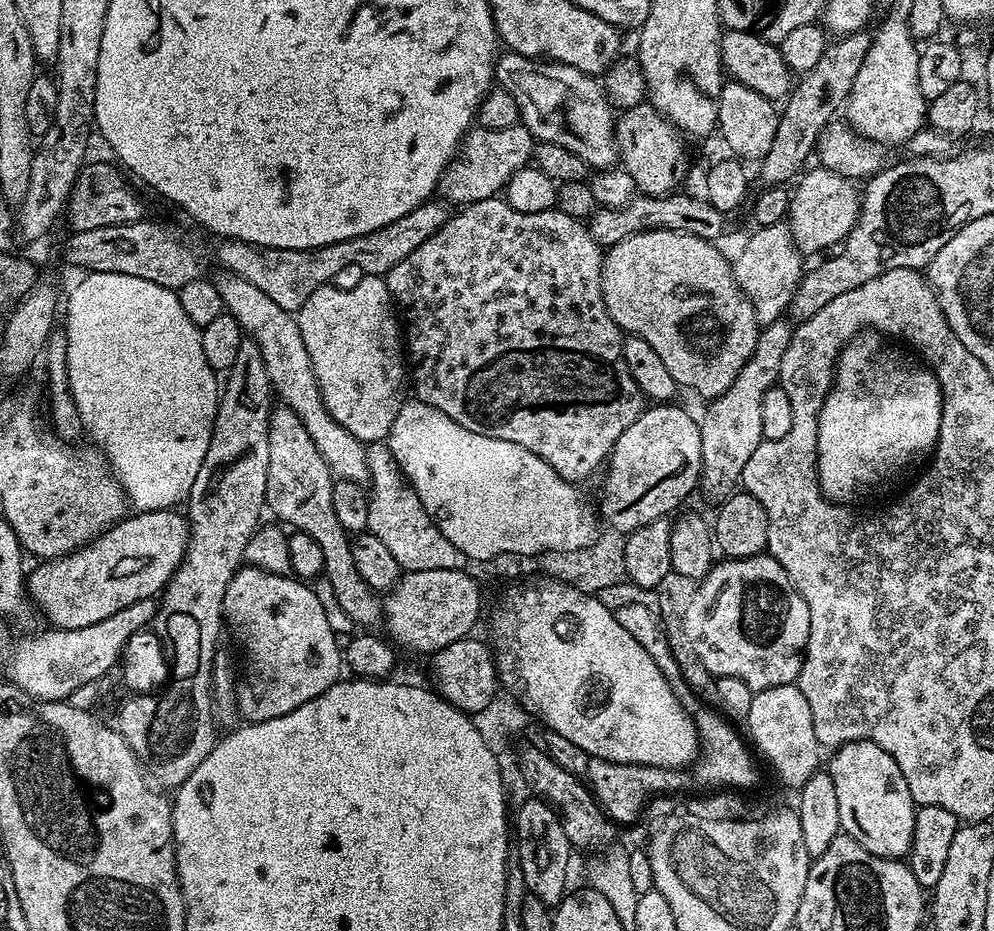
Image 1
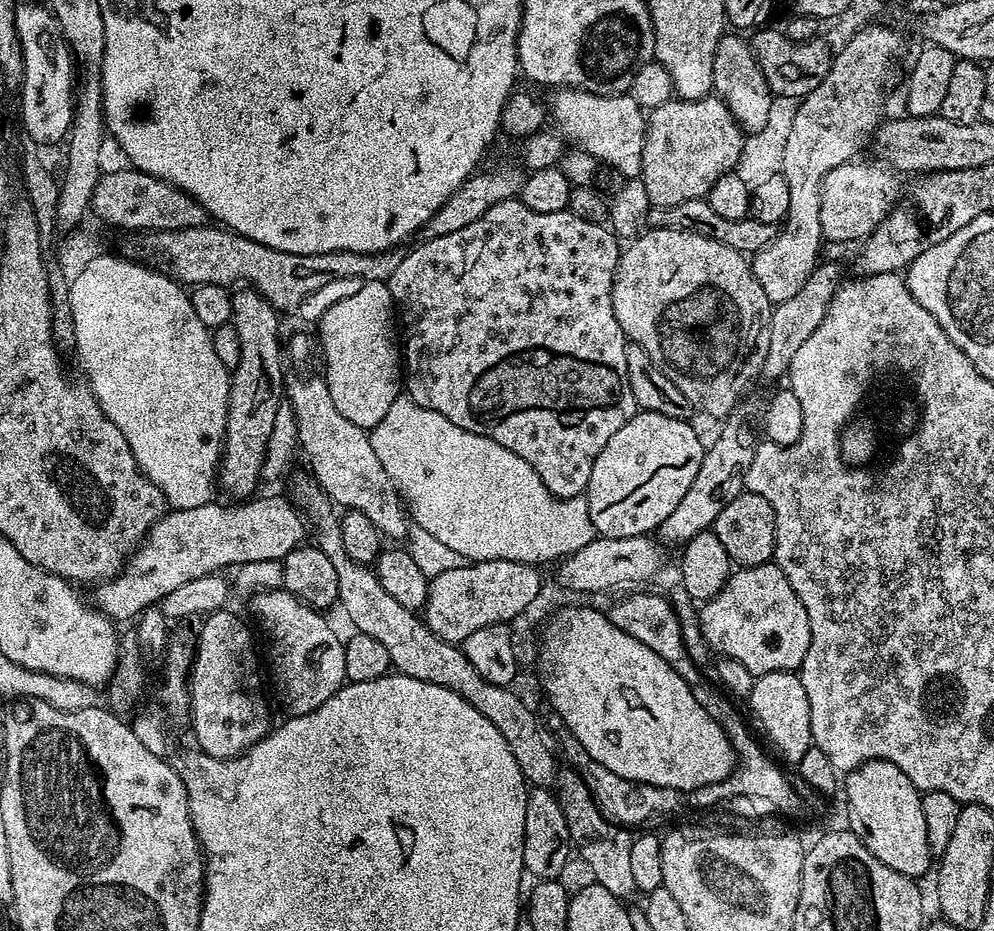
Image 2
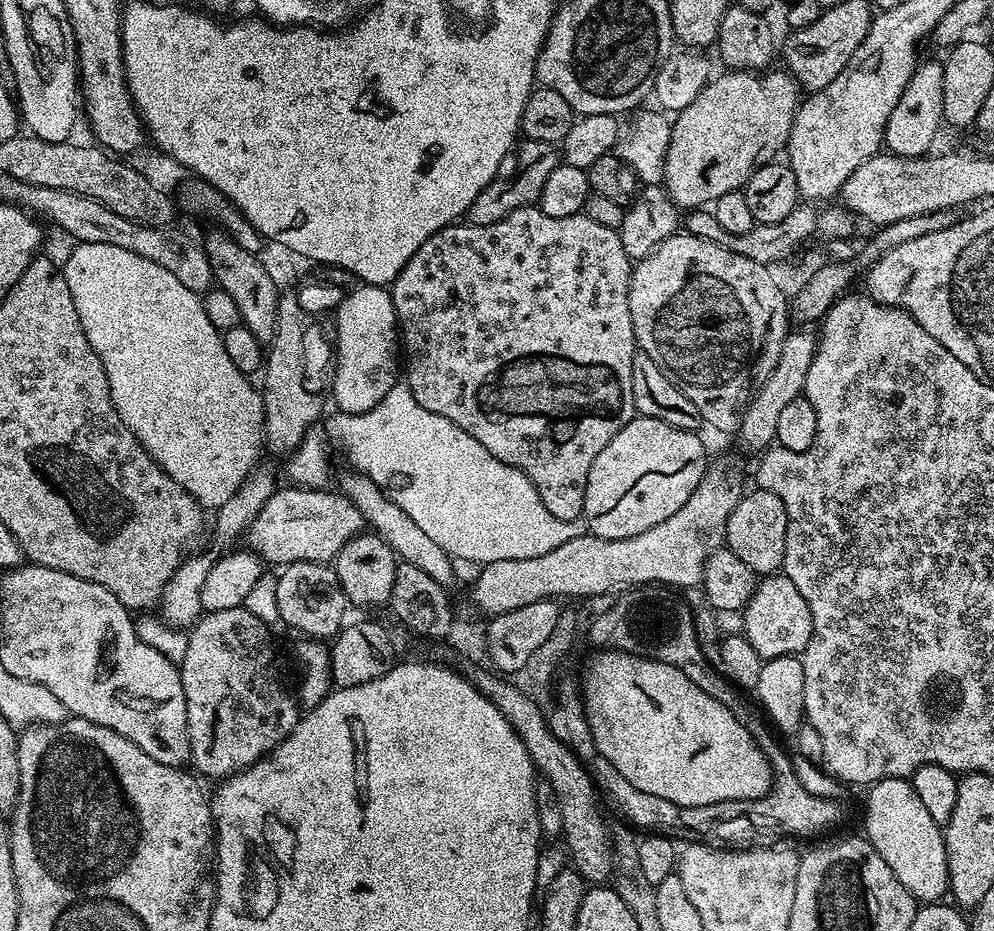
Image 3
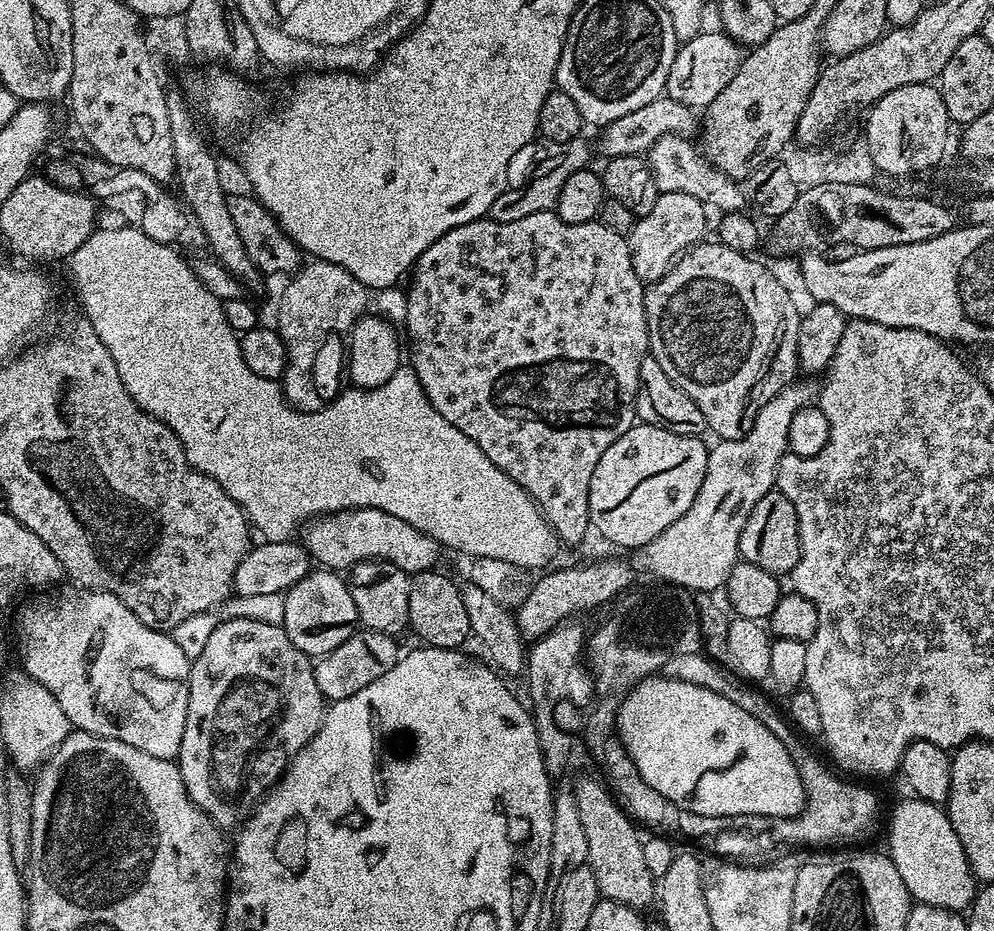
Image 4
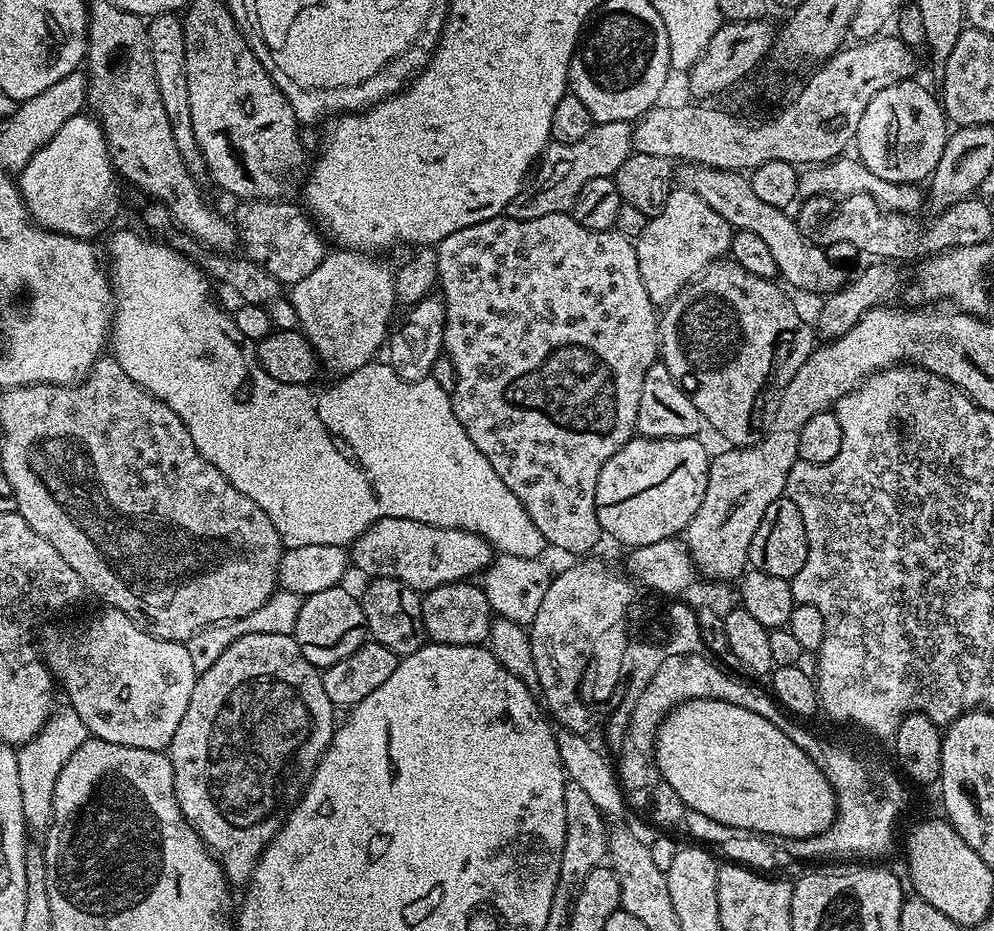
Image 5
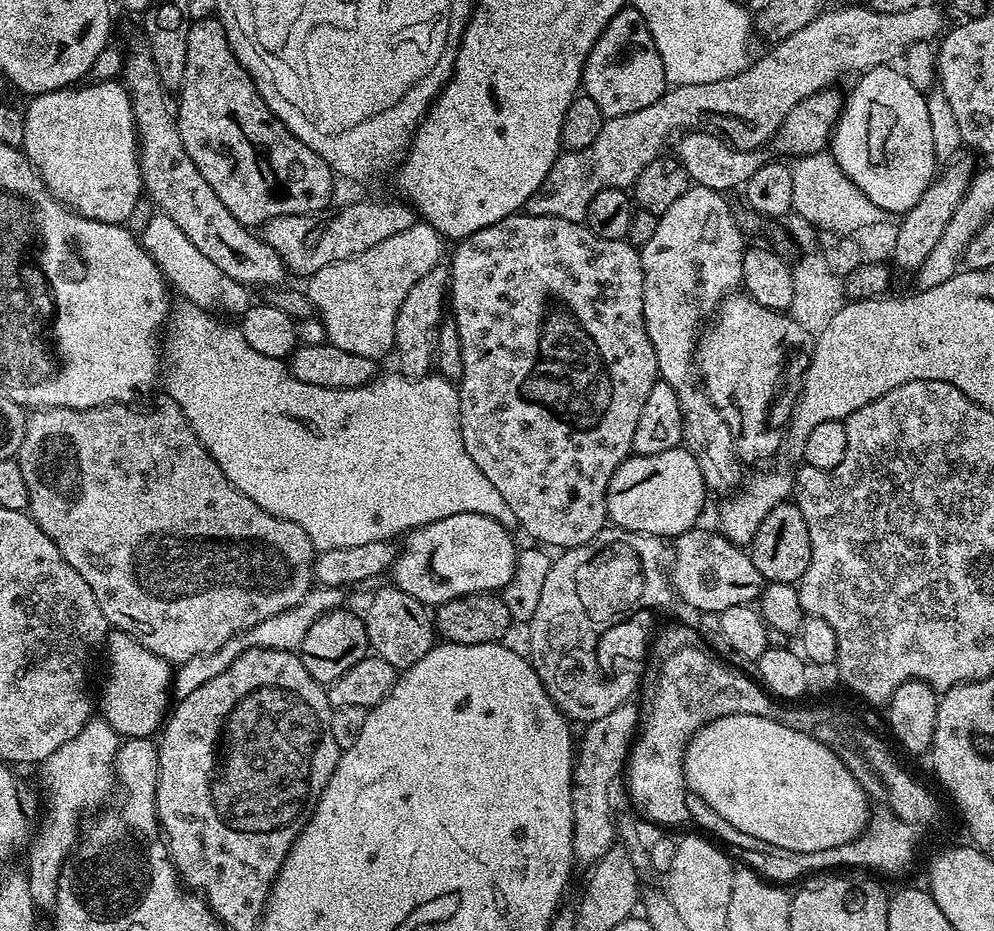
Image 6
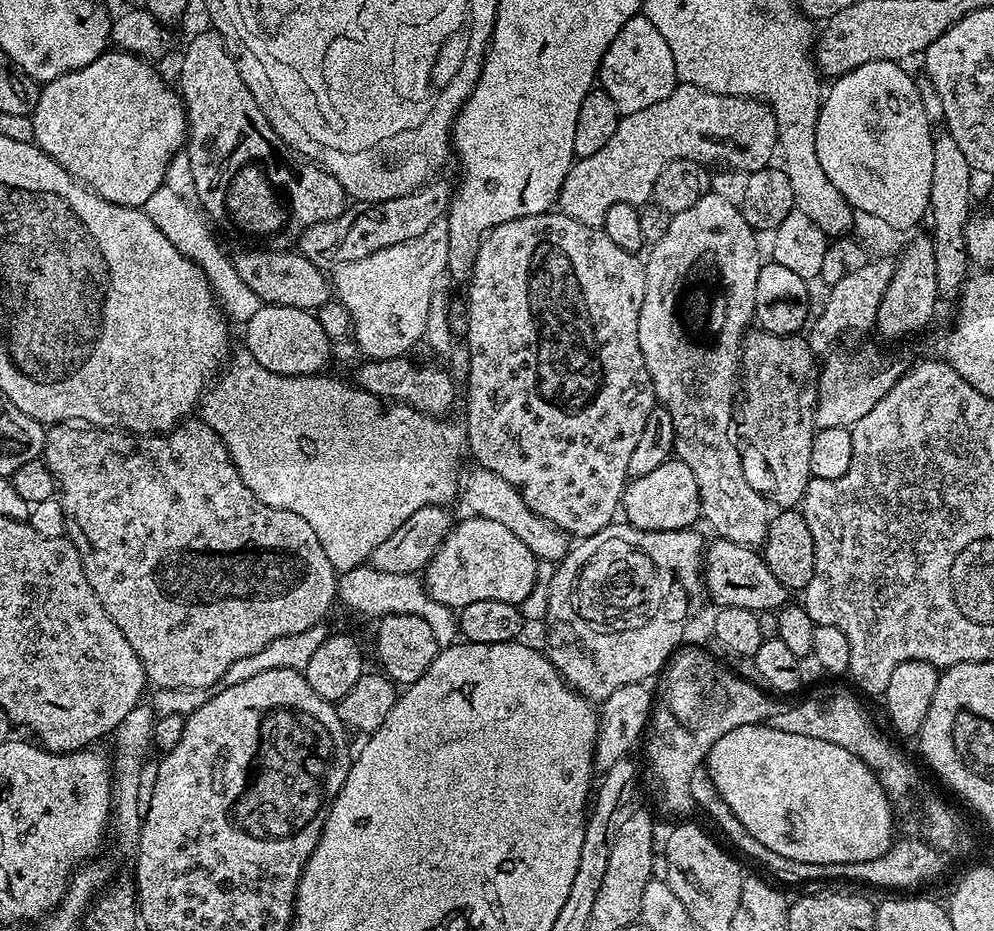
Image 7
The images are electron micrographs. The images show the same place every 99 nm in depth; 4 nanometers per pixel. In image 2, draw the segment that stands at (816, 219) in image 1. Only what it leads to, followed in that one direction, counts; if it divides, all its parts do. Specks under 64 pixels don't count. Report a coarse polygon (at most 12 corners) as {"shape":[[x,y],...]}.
{"shape":[[883,163],[834,166],[820,187],[824,240],[860,242],[892,211]]}

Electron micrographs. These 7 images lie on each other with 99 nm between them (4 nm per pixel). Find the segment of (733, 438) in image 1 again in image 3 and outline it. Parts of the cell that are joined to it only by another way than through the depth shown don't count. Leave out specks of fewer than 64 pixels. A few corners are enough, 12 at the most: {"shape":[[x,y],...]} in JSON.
{"shape":[[960,208],[881,224],[850,261],[824,262],[790,300],[804,326],[823,321],[882,254],[950,230]]}

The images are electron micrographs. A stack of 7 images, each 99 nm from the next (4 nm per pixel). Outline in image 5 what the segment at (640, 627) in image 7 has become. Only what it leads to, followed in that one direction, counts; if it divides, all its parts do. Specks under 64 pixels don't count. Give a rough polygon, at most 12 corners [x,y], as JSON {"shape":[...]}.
{"shape":[[619,574],[551,577],[530,625],[543,703],[574,690],[596,632],[622,619]]}

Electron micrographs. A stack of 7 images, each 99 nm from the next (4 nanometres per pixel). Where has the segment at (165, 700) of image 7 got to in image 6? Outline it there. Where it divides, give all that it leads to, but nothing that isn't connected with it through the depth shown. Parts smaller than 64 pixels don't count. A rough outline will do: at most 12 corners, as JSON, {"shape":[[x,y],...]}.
{"shape":[[313,587],[298,606],[240,632],[175,671],[181,700],[248,649],[297,651],[343,588]]}

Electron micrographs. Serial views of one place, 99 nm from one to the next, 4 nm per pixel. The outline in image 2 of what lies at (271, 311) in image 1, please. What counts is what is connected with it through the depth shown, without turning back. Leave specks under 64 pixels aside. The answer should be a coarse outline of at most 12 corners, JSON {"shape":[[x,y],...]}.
{"shape":[[323,377],[284,394],[311,475],[335,505],[403,541],[407,511],[371,435]]}

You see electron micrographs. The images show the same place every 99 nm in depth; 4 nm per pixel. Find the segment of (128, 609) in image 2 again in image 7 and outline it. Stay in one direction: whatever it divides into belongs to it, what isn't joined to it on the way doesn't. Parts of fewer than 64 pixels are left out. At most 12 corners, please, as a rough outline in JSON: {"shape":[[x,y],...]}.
{"shape":[[502,522],[453,523],[422,572],[434,602],[521,605],[537,559]]}

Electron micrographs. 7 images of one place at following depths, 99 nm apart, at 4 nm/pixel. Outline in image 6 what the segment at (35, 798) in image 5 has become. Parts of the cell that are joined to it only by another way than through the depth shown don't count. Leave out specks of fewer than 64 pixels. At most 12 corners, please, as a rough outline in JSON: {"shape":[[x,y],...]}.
{"shape":[[93,718],[38,772],[48,816],[26,848],[30,898],[55,909],[80,815],[103,809],[122,737]]}

